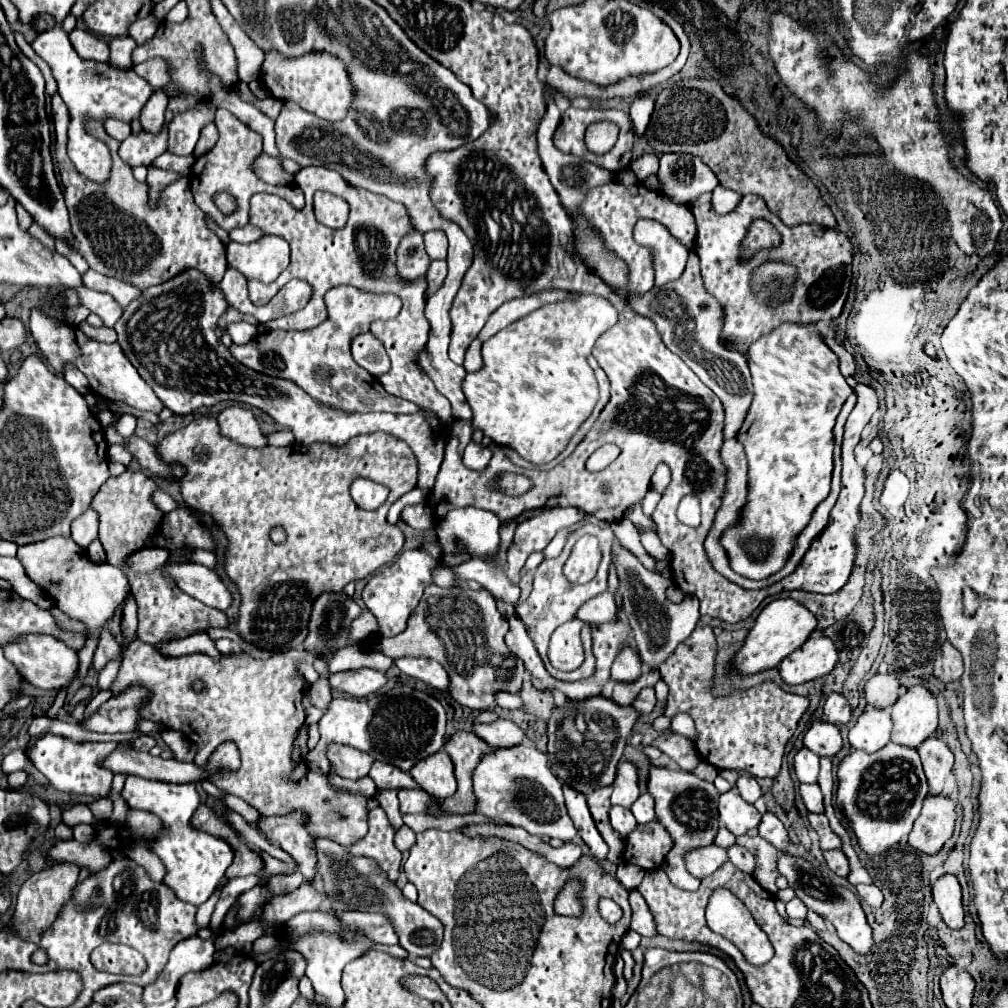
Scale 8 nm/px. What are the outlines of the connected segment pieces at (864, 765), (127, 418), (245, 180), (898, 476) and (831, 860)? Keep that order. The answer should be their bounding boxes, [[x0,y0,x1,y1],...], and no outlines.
[[836,743,928,857],[116,414,137,438],[190,109,304,231],[880,469,908,509],[824,849,848,877]]

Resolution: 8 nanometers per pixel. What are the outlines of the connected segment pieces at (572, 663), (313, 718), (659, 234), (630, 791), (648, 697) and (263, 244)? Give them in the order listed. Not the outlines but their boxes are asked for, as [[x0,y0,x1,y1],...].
[[548,617,587,671],[302,691,324,723],[634,219,690,285],[612,761,640,807],[632,689,656,715],[226,237,290,283]]

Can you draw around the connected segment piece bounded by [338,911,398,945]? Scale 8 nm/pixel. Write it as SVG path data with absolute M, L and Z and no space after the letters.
M342 911L340 917L344 927L352 927L352 929L360 929L368 939L376 941L376 943L386 943L386 945L394 945L396 941L396 933L392 929L392 925L388 925L386 917L380 915L368 915L368 913L360 913L360 911Z

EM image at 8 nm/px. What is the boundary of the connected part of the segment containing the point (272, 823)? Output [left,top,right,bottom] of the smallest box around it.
[258,813,318,885]

